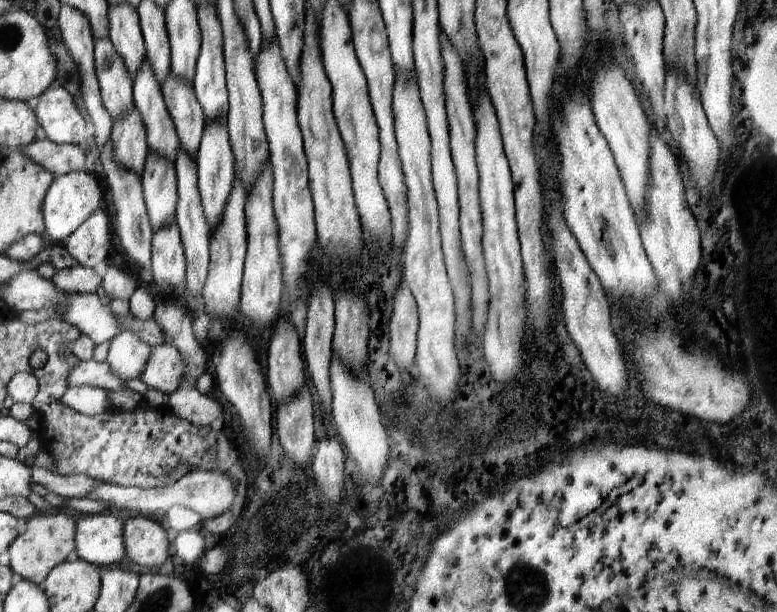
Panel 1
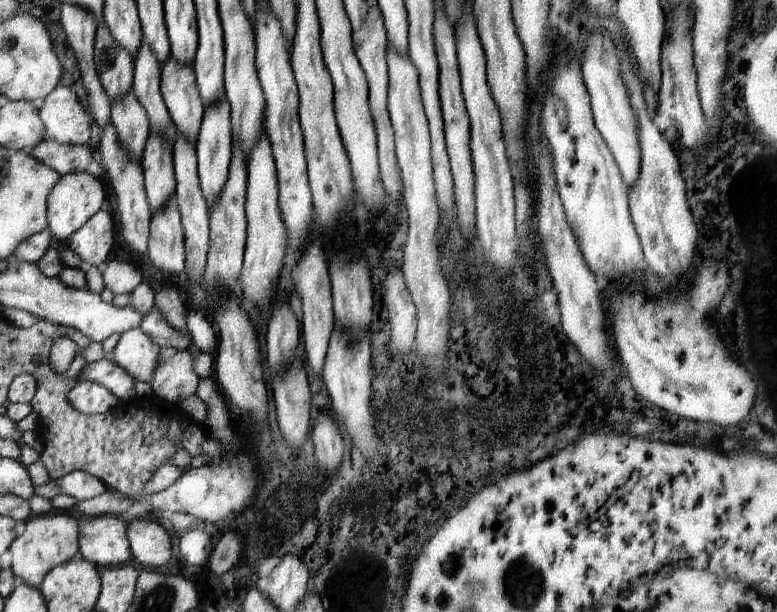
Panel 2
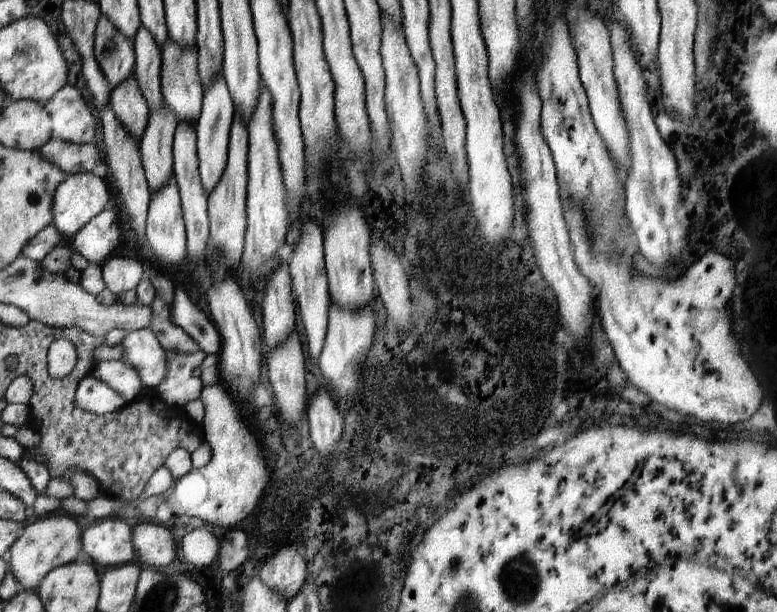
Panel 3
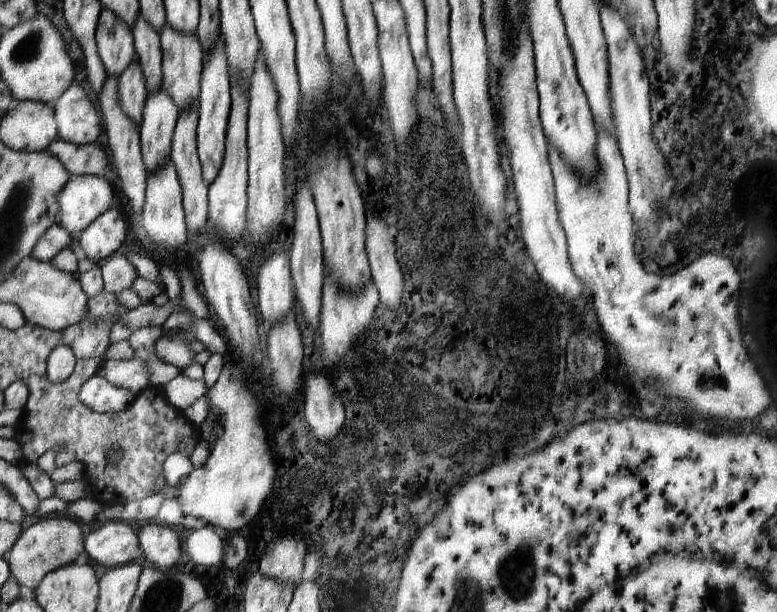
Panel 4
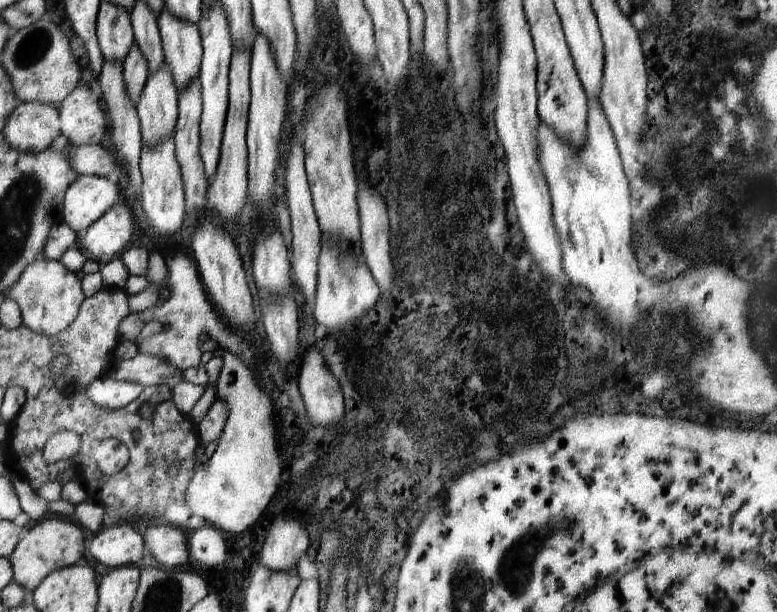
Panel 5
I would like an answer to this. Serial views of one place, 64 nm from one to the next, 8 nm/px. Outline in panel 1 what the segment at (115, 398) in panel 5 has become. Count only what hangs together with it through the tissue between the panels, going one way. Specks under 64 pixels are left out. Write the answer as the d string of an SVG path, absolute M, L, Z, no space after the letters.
M88 385L72 386L64 392L62 402L73 408L77 413L96 416L105 413L111 406L106 391Z

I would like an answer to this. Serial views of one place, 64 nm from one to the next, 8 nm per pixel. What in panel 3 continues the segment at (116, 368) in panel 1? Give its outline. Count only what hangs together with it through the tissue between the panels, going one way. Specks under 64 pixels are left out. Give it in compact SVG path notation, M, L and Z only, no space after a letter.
M149 327L127 332L121 342L124 360L136 368L144 388L154 392L168 374L165 350Z

